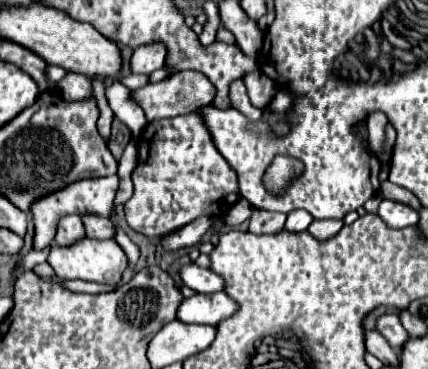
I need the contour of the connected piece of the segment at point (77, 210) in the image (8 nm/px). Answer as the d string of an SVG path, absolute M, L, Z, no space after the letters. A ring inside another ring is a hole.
M107 176L107 178L87 178L81 182L73 182L71 186L65 186L63 190L57 190L55 194L49 194L47 198L39 198L35 206L31 206L33 214L33 224L35 224L35 236L33 236L33 250L43 250L53 242L55 236L55 224L61 216L67 214L99 214L103 218L109 218L115 192L119 188L119 178L117 176Z

